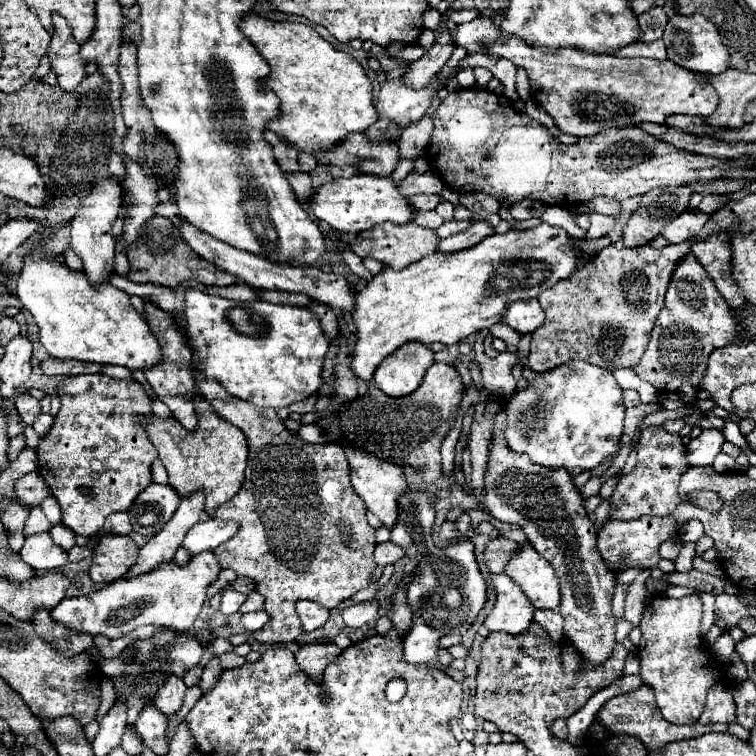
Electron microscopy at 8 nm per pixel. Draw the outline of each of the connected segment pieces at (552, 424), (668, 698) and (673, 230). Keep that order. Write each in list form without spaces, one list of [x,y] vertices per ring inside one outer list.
[[[567,361],[529,381],[525,389],[505,399],[507,447],[527,453],[531,463],[547,469],[567,469],[571,477],[613,461],[623,435],[623,389],[613,373],[587,361]]]
[[[657,595],[643,613],[643,637],[639,643],[641,677],[655,691],[663,717],[675,725],[697,723],[707,689],[719,679],[719,665],[709,657],[709,647],[699,635],[703,603],[699,595],[671,599]]]
[[[685,211],[677,215],[673,221],[669,221],[663,229],[663,237],[669,239],[669,243],[681,243],[693,237],[705,223],[709,221],[707,213],[701,211]]]

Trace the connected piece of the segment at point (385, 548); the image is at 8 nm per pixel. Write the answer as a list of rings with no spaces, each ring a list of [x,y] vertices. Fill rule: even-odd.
[[[379,543],[377,547],[375,547],[375,563],[377,565],[381,565],[381,567],[385,567],[385,565],[389,565],[389,563],[395,563],[397,559],[401,559],[405,553],[403,553],[403,549],[399,549],[399,545],[395,545],[395,543]]]

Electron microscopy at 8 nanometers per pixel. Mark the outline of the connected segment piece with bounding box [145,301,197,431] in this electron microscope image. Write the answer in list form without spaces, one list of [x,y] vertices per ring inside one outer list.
[[[145,301],[145,317],[147,317],[147,323],[153,331],[153,335],[157,337],[159,345],[161,345],[161,351],[163,351],[163,363],[153,367],[153,369],[147,369],[145,371],[145,377],[149,381],[149,385],[155,389],[157,393],[157,399],[163,401],[173,417],[189,431],[193,431],[197,427],[197,413],[195,413],[195,407],[193,407],[193,399],[197,397],[197,389],[195,389],[195,369],[193,369],[193,355],[191,355],[191,349],[189,345],[183,345],[183,337],[181,337],[181,331],[177,329],[175,321],[169,317],[167,311],[161,311],[159,307],[155,307],[153,303]]]

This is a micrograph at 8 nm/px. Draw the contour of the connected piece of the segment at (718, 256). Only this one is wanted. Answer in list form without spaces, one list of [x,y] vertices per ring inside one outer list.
[[[713,235],[707,241],[699,241],[693,245],[693,255],[701,261],[731,309],[743,309],[743,305],[751,305],[743,293],[735,289],[735,281],[731,281],[731,245],[727,239],[723,243],[721,237]]]

